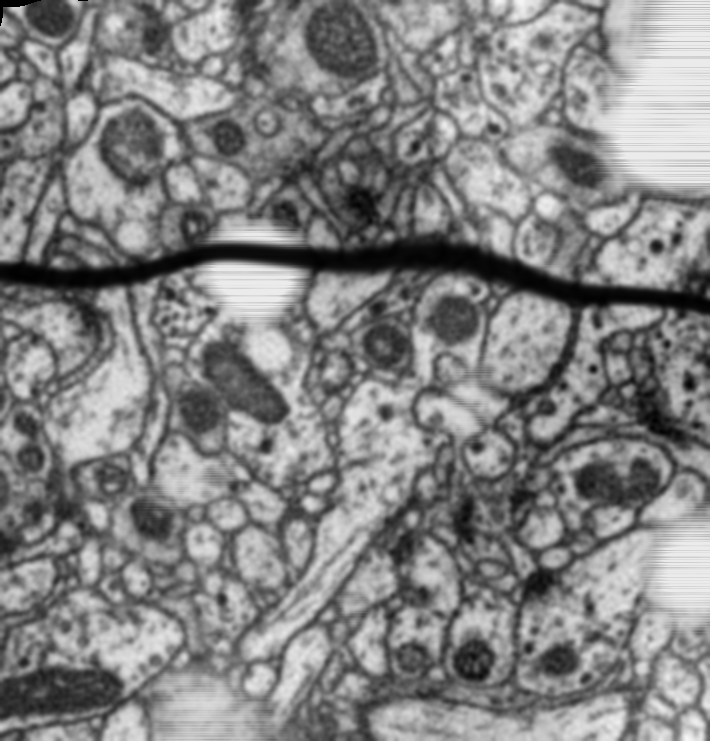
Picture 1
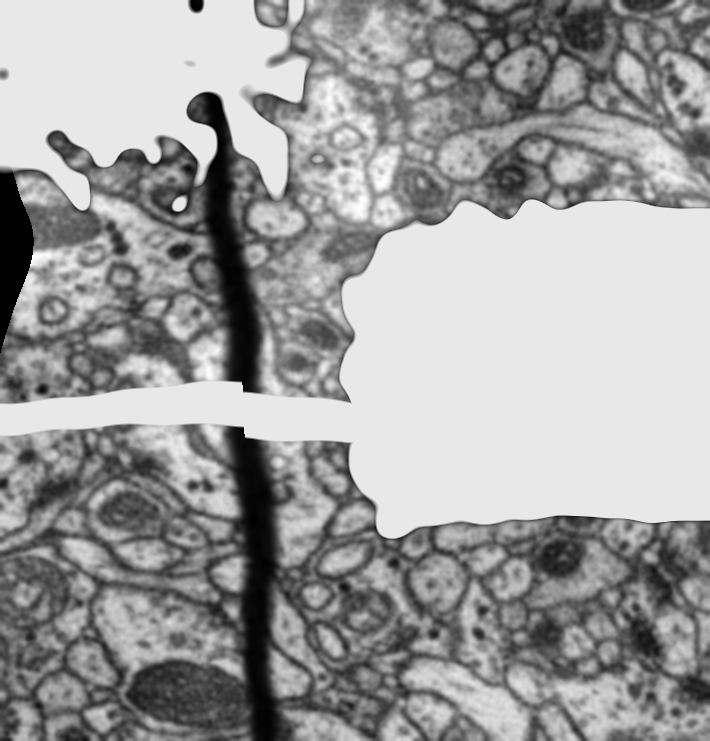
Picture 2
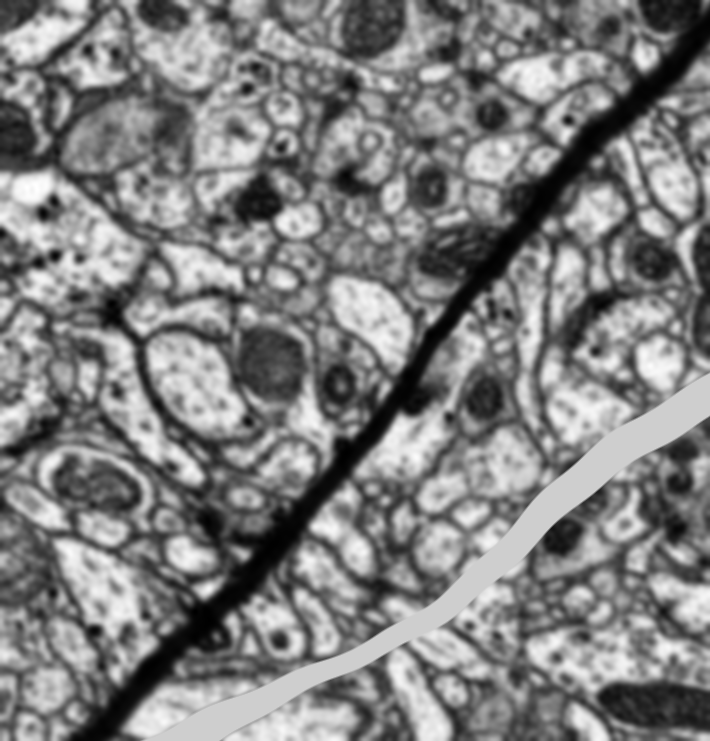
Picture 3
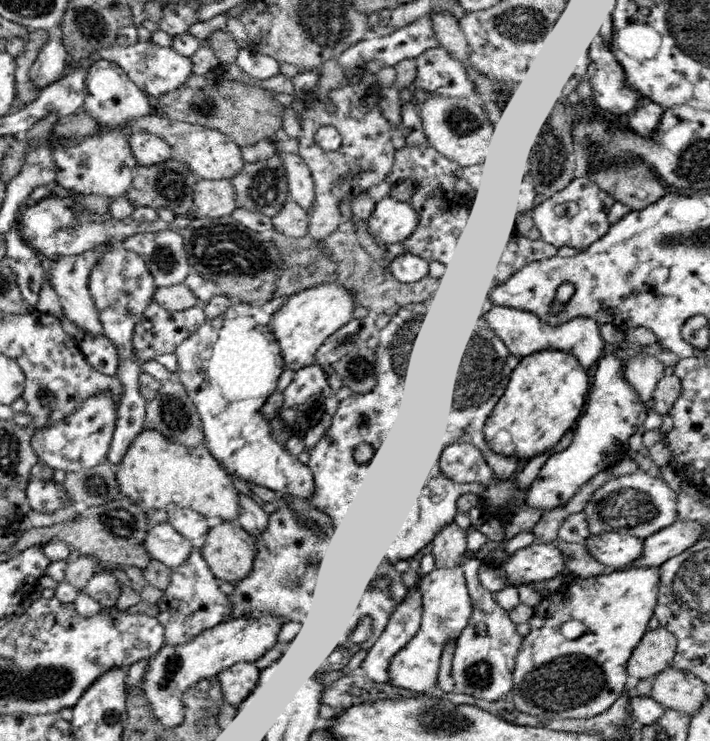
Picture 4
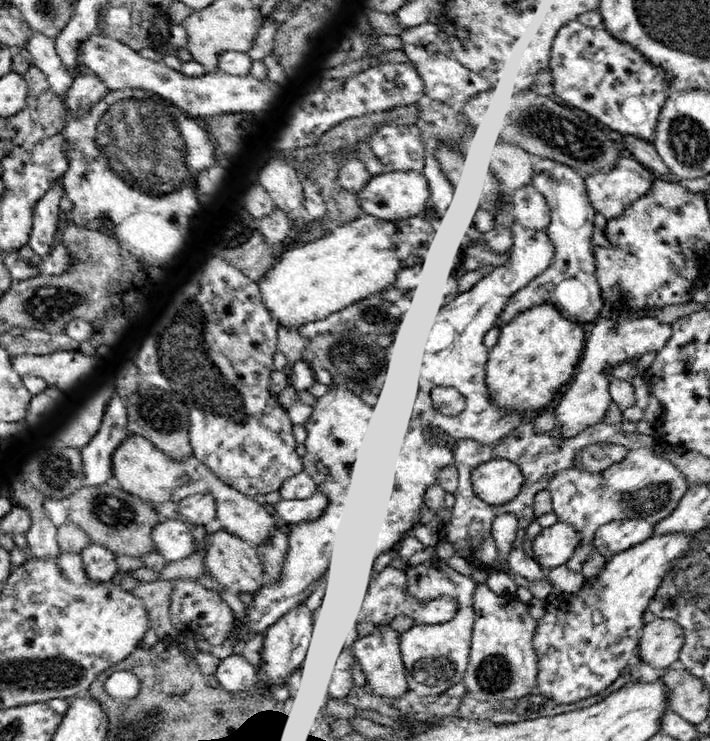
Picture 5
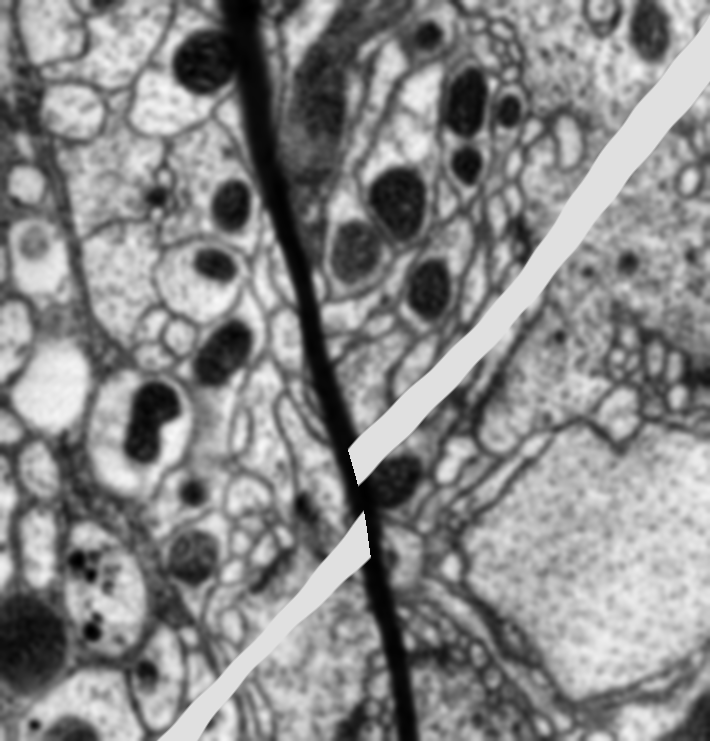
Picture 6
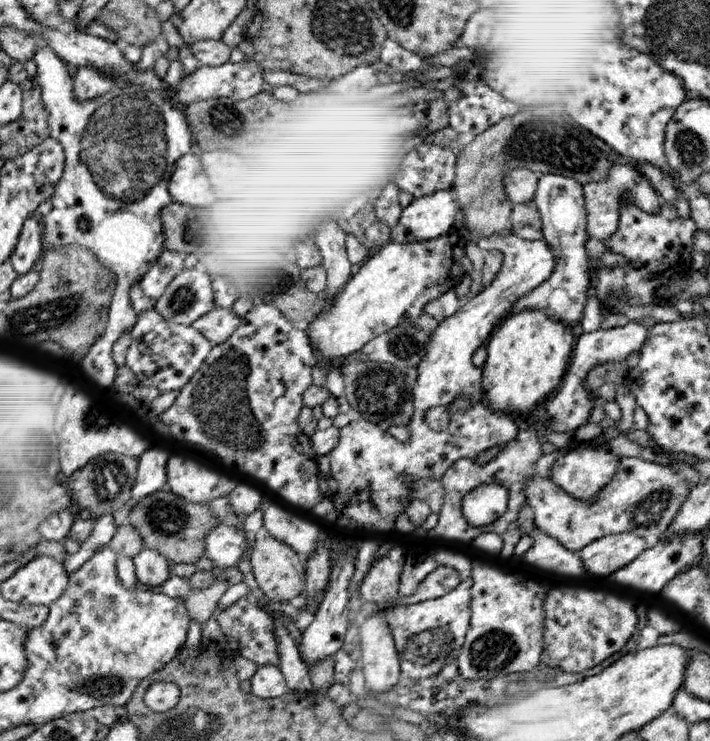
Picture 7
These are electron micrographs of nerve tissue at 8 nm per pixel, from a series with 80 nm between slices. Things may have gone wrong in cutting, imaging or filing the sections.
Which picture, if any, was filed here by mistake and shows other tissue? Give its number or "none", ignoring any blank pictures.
6

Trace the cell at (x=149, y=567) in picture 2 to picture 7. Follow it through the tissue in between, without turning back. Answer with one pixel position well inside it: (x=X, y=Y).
(x=601, y=559)

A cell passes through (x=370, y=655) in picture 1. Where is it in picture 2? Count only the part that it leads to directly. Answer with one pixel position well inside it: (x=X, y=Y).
(x=287, y=630)

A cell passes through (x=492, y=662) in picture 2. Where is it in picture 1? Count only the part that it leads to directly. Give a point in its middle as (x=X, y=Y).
(x=226, y=609)

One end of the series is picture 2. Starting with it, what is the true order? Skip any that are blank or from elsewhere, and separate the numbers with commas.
2, 4, 3, 1, 5, 7

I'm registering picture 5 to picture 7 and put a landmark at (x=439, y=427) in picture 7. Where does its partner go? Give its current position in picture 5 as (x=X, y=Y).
(x=448, y=408)

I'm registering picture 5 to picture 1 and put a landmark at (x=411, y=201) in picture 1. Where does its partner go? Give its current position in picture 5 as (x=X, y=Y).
(x=379, y=146)

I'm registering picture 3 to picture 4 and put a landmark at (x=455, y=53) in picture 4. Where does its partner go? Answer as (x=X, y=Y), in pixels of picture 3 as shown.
(x=240, y=57)

